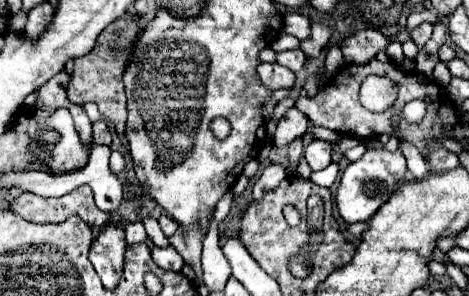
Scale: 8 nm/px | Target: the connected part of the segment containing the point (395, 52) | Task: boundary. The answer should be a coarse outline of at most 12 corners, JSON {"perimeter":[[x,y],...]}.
{"perimeter":[[391,42],[385,49],[391,61],[401,63],[405,55],[400,42]]}

